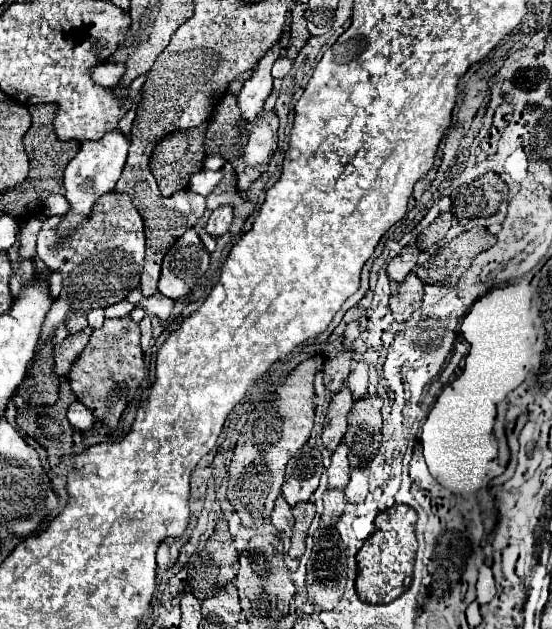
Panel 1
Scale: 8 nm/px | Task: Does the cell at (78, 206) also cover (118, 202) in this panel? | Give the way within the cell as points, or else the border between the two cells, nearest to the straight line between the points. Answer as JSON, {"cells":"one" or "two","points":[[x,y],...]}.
{"cells":"two","points":[[76,233],[78,228],[80,228],[82,224],[90,220],[91,215],[94,213],[94,206],[96,205],[96,202],[105,193],[115,190]]}

